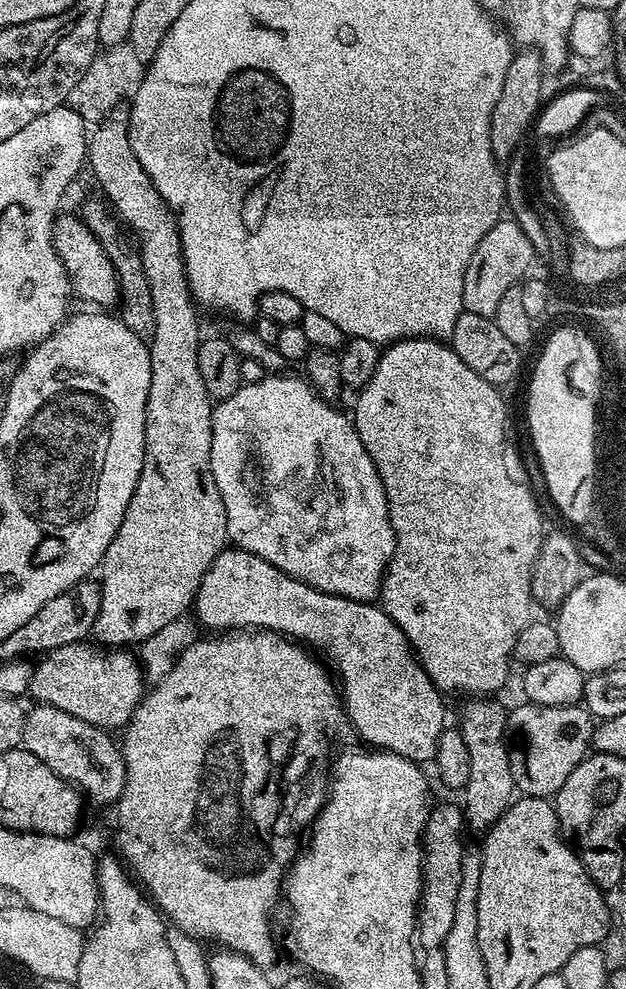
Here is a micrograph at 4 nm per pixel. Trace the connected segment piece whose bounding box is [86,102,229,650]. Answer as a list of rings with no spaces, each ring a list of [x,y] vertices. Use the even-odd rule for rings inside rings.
[[[121,102],[102,117],[98,126],[91,129],[86,157],[87,171],[92,171],[97,186],[104,191],[103,199],[136,235],[135,243],[138,245],[146,282],[150,282],[150,302],[154,306],[154,334],[148,344],[150,390],[144,407],[144,455],[140,458],[140,477],[138,486],[134,486],[130,506],[126,506],[122,526],[118,526],[118,534],[114,534],[114,542],[110,542],[104,555],[100,578],[98,576],[101,610],[91,635],[96,638],[97,645],[108,650],[124,650],[129,647],[127,644],[140,646],[152,634],[157,634],[162,626],[183,617],[193,607],[196,591],[200,588],[206,570],[210,570],[214,558],[218,558],[218,554],[229,543],[226,506],[222,506],[222,494],[218,494],[210,466],[214,401],[208,396],[198,370],[202,333],[196,321],[198,308],[188,288],[188,275],[184,269],[180,228],[176,225],[176,216],[142,170],[142,164],[138,158],[134,158],[128,129],[129,111],[129,105]]]

